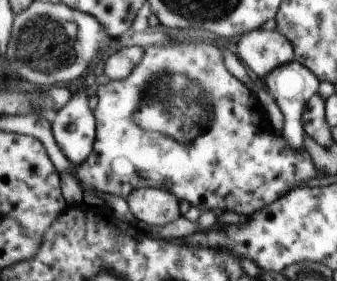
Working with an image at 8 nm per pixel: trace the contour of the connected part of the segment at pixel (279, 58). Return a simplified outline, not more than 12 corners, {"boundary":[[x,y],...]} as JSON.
{"boundary":[[276,30],[241,35],[240,61],[257,77],[296,60]]}

